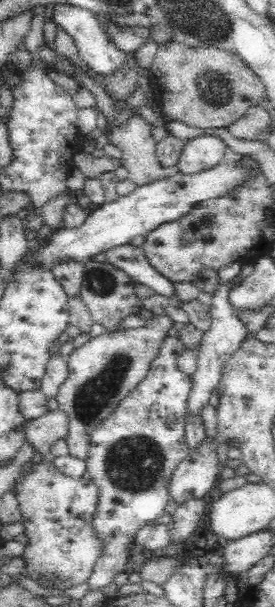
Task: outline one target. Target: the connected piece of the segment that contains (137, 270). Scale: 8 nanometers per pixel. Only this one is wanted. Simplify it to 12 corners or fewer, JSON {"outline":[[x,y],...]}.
{"outline":[[142,247],[106,250],[110,264],[158,294],[175,297],[173,282],[156,272]]}

